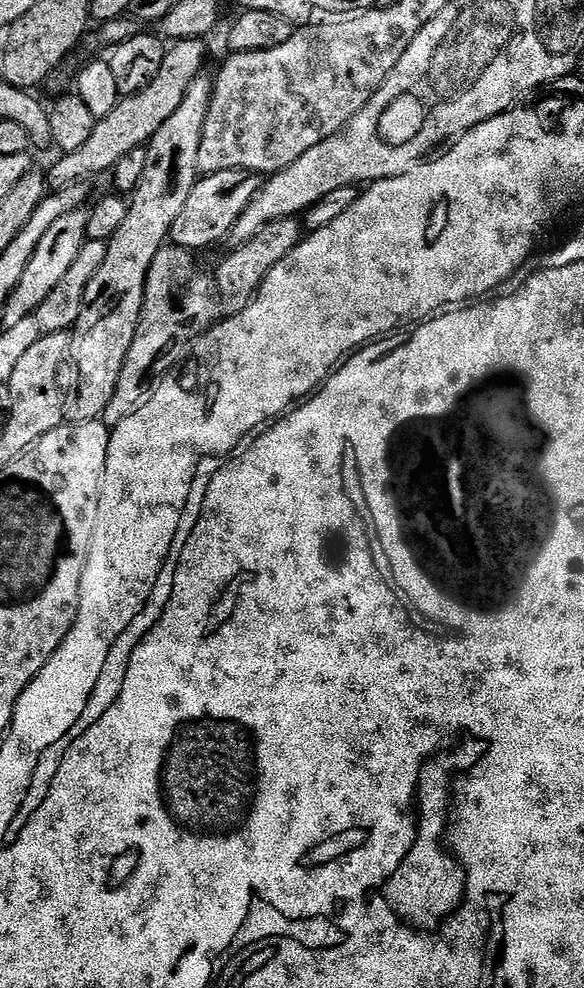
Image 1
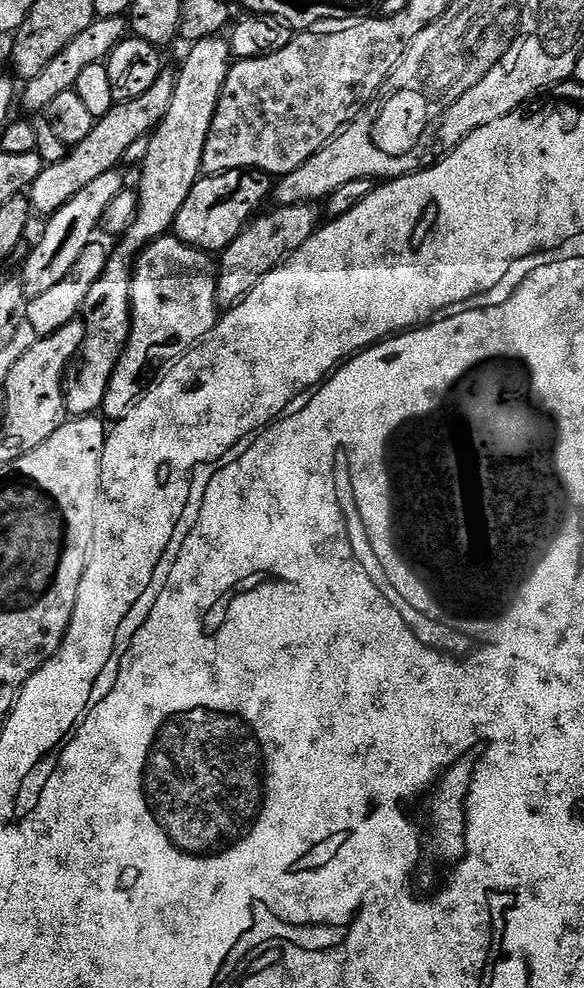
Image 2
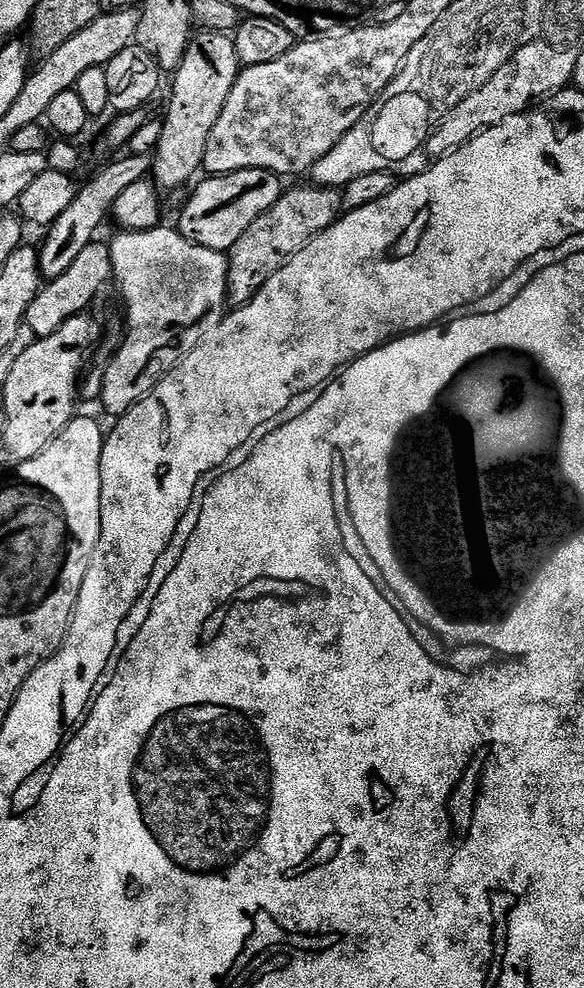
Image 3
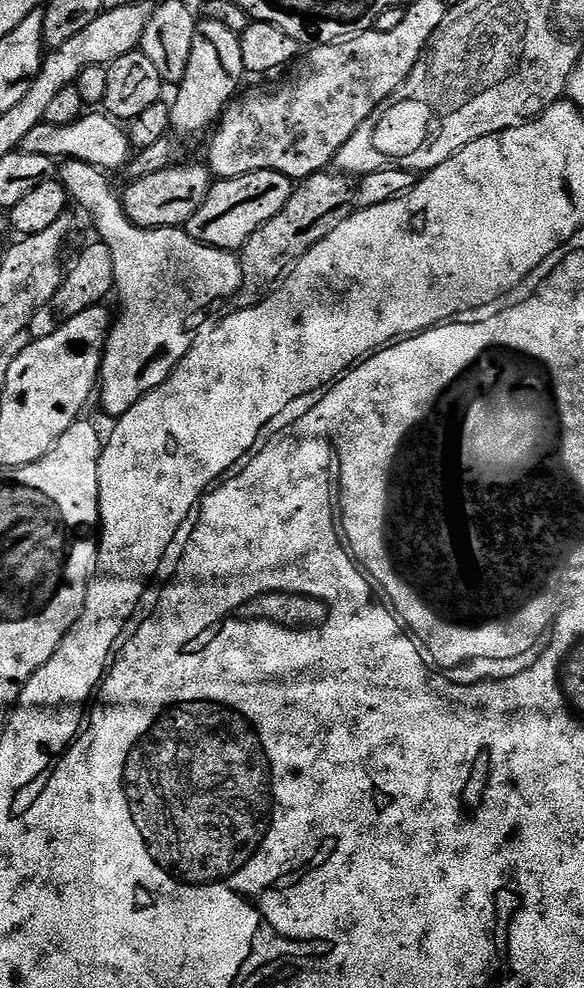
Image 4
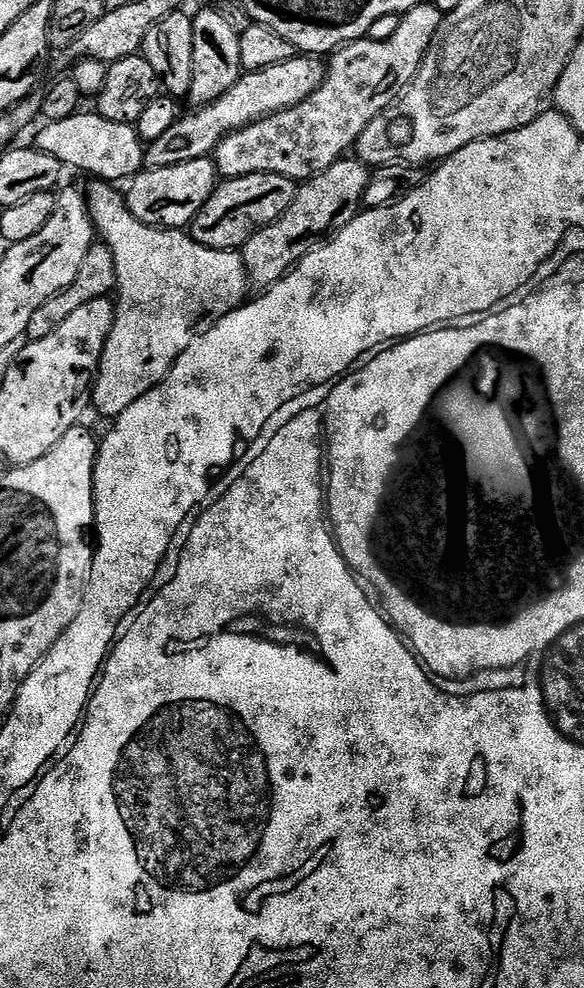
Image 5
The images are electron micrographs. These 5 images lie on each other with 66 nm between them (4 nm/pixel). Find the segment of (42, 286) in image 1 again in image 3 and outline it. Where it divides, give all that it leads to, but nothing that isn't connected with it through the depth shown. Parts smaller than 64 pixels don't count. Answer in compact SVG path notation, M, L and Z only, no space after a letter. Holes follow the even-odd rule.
M124 154L121 160L116 160L113 164L108 164L88 185L81 187L76 193L74 202L66 206L66 210L47 229L44 245L39 245L38 255L40 257L40 274L45 281L58 278L58 274L63 274L66 269L74 263L74 258L86 246L90 246L97 239L96 231L104 224L104 219L109 219L114 202L118 194L123 194L134 182L145 179L152 171L153 157L133 156Z

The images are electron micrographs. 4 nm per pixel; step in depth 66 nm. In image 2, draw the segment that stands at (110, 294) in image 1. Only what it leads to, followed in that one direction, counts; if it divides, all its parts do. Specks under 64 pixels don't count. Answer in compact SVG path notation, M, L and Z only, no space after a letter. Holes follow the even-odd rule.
M220 36L197 40L189 48L192 49L184 65L176 72L170 110L166 110L166 118L162 118L156 131L147 137L146 158L139 169L140 188L134 222L119 237L117 244L120 245L109 255L102 278L94 282L84 303L84 340L78 351L80 365L76 368L76 377L73 380L71 377L64 389L64 407L72 418L91 416L103 409L108 383L132 328L132 270L136 257L161 236L169 235L178 210L182 210L182 202L186 202L202 175L200 167L202 150L206 150L206 134L210 134L218 98L234 57L229 41Z

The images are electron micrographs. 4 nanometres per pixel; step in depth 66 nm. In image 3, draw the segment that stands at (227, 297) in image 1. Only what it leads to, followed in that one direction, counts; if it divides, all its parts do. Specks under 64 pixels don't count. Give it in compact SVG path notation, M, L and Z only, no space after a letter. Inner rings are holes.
M289 187L252 223L246 234L234 242L234 246L226 254L228 258L228 304L243 306L254 299L262 290L262 286L277 274L283 273L284 267L292 263L311 240L318 234L327 232L334 221L340 219L344 212L344 197L339 188Z

